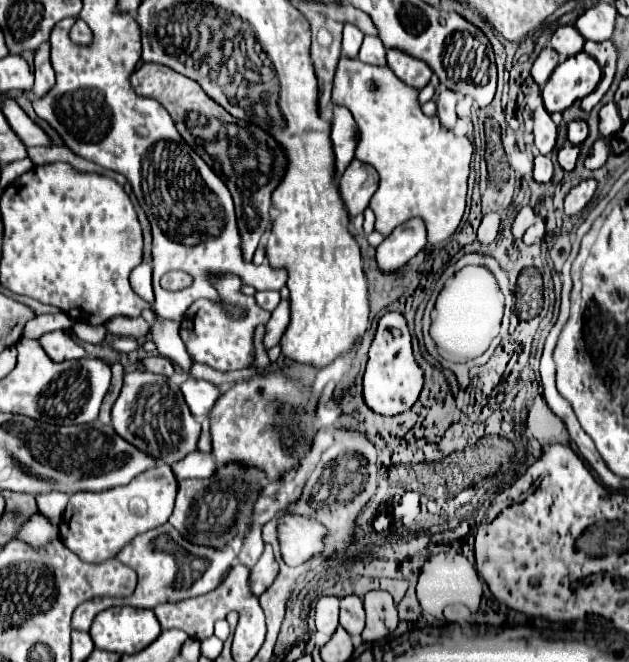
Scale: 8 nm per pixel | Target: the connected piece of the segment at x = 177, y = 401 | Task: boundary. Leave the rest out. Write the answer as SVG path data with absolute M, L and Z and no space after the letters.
M133 371L125 375L123 389L111 411L111 425L119 437L165 465L173 465L195 451L201 433L201 425L191 415L181 389L167 377L149 371Z

